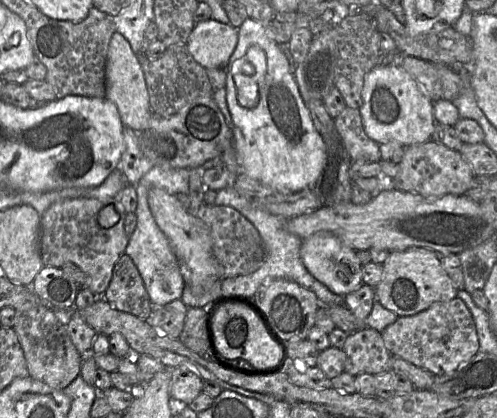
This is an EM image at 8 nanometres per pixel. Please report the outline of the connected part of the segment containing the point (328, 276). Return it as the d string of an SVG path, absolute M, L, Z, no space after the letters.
M318 232L302 240L300 258L308 272L331 292L345 296L363 284L362 265L356 251L345 246L335 235Z

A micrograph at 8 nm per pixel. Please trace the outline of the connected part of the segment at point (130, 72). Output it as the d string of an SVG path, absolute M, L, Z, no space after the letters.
M117 31L111 37L107 53L106 98L118 108L123 125L136 132L147 128L151 108L143 69L128 40Z

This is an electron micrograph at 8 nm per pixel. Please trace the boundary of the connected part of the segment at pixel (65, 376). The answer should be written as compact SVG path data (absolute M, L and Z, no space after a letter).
M45 303L25 304L15 310L13 329L24 353L29 377L55 390L63 390L81 372L83 358L71 341L66 325L71 310L54 310Z

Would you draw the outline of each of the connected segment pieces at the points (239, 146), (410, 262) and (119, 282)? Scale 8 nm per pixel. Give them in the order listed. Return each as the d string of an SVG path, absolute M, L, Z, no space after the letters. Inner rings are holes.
M247 18L237 29L238 43L226 67L227 80L225 88L226 101L234 123L234 147L239 172L247 174L271 190L281 194L292 194L305 189L312 189L324 167L326 147L322 136L313 124L307 104L300 94L292 68L280 45L267 35L265 28L259 22ZM251 45L258 45L263 49L266 55L267 71L264 78L258 81L259 101L257 105L253 108L245 108L238 102L234 75L240 72L245 62L244 55Z
M412 247L406 251L390 252L382 264L383 274L375 287L375 299L399 317L418 314L434 303L452 300L458 290L441 265L441 256L431 250Z
M127 254L120 256L116 262L103 298L118 311L132 314L145 321L154 311L143 279Z

